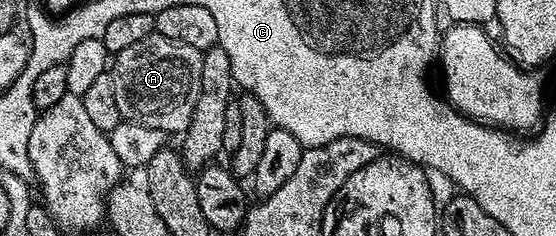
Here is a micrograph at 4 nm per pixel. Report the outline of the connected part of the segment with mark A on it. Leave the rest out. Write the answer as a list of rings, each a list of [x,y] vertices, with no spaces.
[[[156,32],[151,33],[148,39],[140,39],[140,43],[113,54],[109,74],[116,91],[116,111],[120,111],[123,121],[156,127],[167,135],[185,134],[188,123],[192,123],[192,111],[196,111],[196,99],[200,99],[202,55],[203,50],[184,47],[184,43],[172,43],[172,39],[164,39],[164,35]]]

